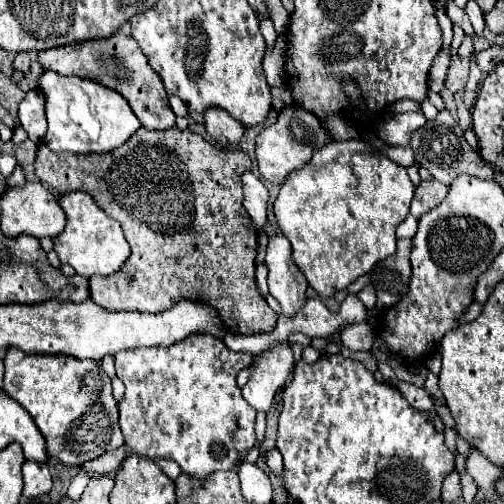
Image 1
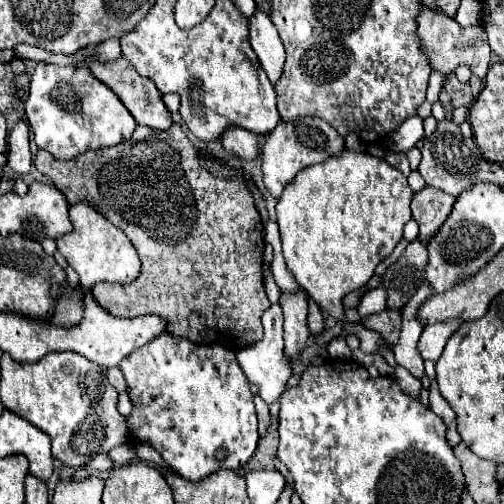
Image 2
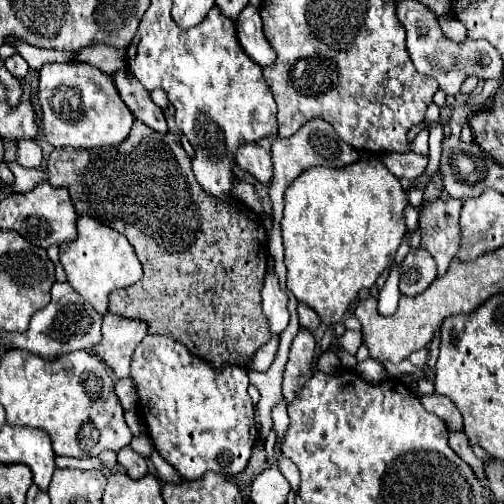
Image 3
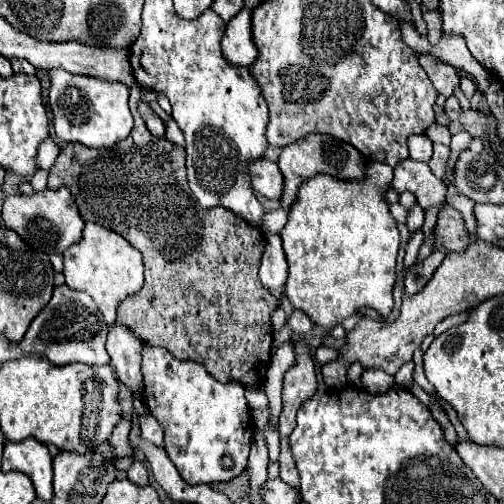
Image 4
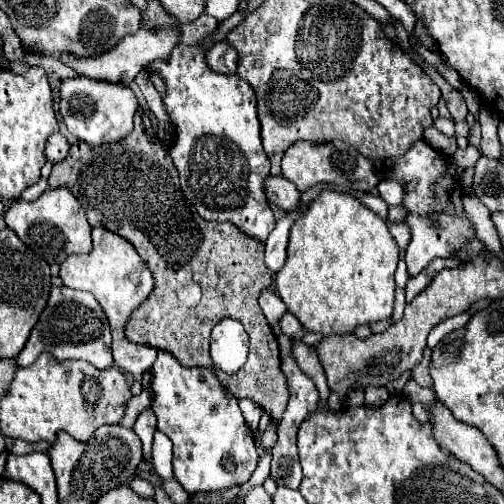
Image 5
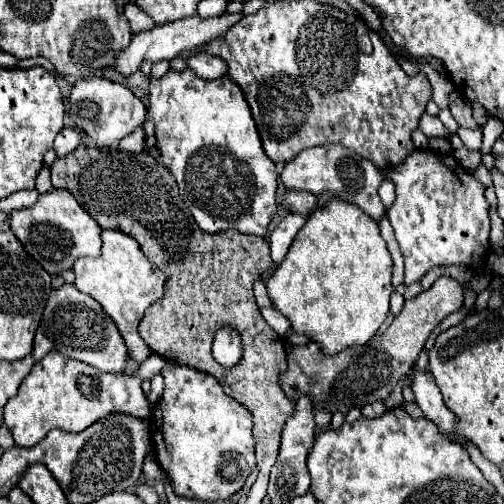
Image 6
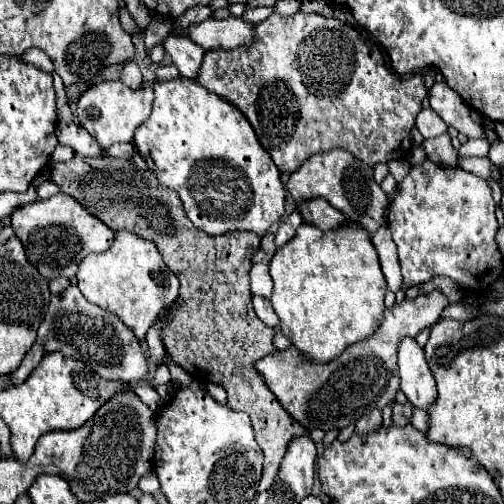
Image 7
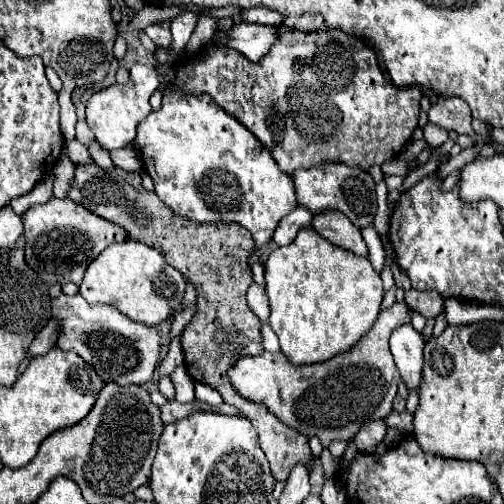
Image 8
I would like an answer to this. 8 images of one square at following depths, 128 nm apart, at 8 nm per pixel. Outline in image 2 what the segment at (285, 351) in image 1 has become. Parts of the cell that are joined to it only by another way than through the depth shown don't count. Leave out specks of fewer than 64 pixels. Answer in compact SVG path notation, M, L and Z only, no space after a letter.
M272 304L264 314L262 314L262 326L264 326L264 338L248 348L242 348L240 352L236 352L236 358L240 362L240 366L244 368L244 374L246 378L256 384L260 388L260 396L266 404L272 404L276 402L284 388L286 388L286 382L288 378L292 376L292 370L290 370L290 364L288 360L284 358L284 340L282 340L282 324L284 324L284 316L282 316L282 306L280 304Z

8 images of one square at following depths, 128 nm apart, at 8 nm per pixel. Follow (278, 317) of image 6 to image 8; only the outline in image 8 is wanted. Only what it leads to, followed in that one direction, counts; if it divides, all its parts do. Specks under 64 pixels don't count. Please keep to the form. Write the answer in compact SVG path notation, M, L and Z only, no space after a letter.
M252 284L252 286L248 288L248 306L252 308L252 312L254 312L262 322L268 318L268 312L270 312L270 308L268 308L268 296L266 296L266 292L264 292L262 286Z

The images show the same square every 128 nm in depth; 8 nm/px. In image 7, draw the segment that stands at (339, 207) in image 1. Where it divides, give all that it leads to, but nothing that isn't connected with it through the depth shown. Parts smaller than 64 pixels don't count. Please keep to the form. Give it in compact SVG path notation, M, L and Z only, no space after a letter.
M302 224L296 230L296 236L276 250L270 262L270 276L274 280L270 302L280 318L280 330L310 362L330 362L338 358L354 342L368 338L382 320L386 280L378 264L378 254L370 242L370 234L362 228L346 226L338 232L320 232L310 224Z

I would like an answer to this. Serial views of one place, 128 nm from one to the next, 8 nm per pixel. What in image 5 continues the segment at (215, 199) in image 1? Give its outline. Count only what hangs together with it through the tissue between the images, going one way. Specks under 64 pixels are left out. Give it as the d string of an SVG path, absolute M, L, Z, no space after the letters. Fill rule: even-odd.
M142 108L136 112L132 134L124 140L102 146L90 146L86 142L70 146L68 156L62 162L54 164L52 174L48 176L48 184L50 188L58 186L68 188L84 208L90 226L102 226L130 240L130 244L134 244L146 266L154 272L156 288L152 290L148 300L132 314L132 320L128 320L126 324L128 340L152 346L156 350L166 350L174 358L178 358L180 364L190 368L192 366L212 368L222 386L226 386L236 398L250 398L252 402L256 402L256 406L260 406L278 426L280 416L288 406L290 392L286 376L280 368L278 340L258 306L260 290L272 286L272 272L264 266L264 242L242 234L232 222L208 224L198 216L196 208L192 208L192 204L188 204L180 192L178 172L176 166L172 166L166 146L158 138L150 138L144 134L140 114ZM222 318L234 318L242 322L250 338L248 360L236 374L226 374L220 368L216 368L208 352L210 330Z

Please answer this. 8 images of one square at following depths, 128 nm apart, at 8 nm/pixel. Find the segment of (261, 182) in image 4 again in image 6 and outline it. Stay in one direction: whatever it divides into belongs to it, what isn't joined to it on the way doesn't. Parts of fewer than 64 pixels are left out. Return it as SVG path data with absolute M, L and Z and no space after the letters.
M288 190L286 196L284 196L284 202L282 202L290 212L296 212L296 214L302 214L302 216L308 216L312 214L318 206L318 198L310 192L292 192Z

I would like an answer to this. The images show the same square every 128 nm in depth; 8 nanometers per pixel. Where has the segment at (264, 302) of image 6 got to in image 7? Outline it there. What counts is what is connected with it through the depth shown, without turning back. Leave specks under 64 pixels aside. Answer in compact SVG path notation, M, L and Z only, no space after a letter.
M254 264L252 266L250 284L252 284L252 294L270 298L270 294L272 294L272 276L268 272L268 264Z

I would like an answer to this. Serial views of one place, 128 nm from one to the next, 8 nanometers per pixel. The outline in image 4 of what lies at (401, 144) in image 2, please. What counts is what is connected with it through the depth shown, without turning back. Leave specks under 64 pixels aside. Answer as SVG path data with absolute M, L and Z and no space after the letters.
M426 134L410 136L410 138L408 138L408 150L410 150L410 158L412 158L412 160L428 162L428 160L432 158L432 142L428 140Z

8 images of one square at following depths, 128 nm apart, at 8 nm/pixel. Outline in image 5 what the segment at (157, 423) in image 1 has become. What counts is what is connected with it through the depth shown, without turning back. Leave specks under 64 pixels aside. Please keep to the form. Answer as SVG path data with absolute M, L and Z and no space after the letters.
M158 352L152 366L152 392L158 430L174 444L174 478L188 494L228 490L242 486L252 476L258 462L252 432L238 408L238 400L226 396L212 370L186 368L168 352Z

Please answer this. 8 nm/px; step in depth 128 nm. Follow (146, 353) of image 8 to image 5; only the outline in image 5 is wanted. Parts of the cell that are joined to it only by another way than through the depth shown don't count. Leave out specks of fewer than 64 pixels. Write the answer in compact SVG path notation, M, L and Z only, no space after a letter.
M62 286L62 288L50 290L48 304L40 314L40 320L32 328L28 344L24 346L20 356L16 356L16 362L20 366L30 366L36 362L36 358L42 352L50 352L58 360L70 360L70 358L86 360L94 364L98 370L106 370L114 364L110 344L112 344L110 324L108 324L104 310L96 302L96 298L88 292Z

